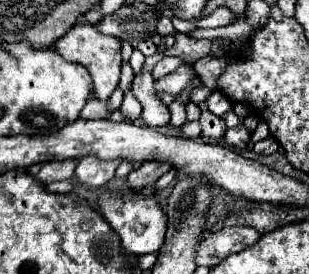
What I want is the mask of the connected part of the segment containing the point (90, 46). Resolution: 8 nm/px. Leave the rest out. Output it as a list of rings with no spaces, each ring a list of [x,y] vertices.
[[[75,25],[71,31],[67,31],[67,35],[63,35],[57,43],[55,43],[55,51],[73,63],[81,63],[93,81],[93,97],[95,99],[109,99],[111,93],[117,89],[119,85],[119,75],[121,75],[121,41],[115,37],[107,37],[101,35],[93,25]]]

